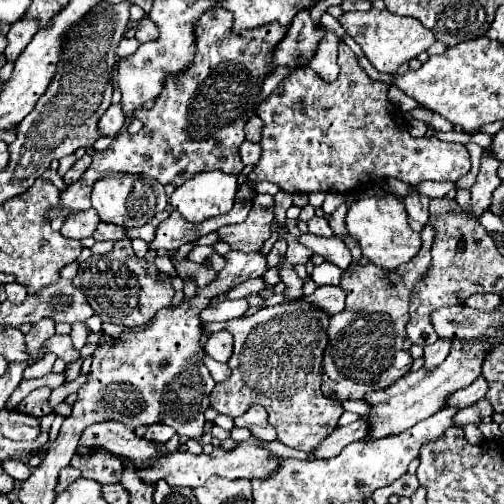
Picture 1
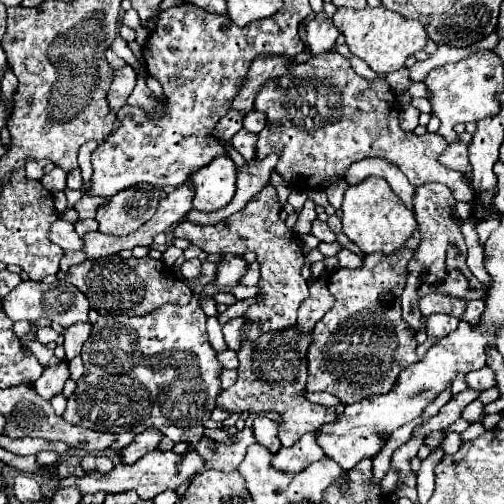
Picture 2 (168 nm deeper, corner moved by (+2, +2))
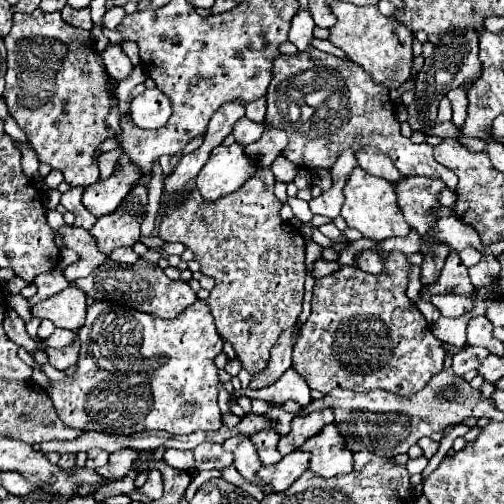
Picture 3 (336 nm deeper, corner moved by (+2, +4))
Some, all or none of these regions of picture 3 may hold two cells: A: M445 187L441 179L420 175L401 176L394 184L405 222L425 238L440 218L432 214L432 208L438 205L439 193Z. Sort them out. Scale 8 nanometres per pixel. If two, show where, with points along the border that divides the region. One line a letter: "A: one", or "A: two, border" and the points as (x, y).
A: one

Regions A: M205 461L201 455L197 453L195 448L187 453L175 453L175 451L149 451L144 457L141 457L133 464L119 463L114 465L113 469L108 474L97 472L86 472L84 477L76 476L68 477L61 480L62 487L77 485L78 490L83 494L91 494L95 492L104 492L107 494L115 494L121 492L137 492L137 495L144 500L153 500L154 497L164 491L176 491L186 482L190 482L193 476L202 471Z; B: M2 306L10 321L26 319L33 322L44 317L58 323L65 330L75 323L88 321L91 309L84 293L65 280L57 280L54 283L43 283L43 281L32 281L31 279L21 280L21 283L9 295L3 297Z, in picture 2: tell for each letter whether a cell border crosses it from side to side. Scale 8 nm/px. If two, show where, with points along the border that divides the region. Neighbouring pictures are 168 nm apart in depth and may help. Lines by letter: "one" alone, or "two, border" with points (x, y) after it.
A: one
B: one

